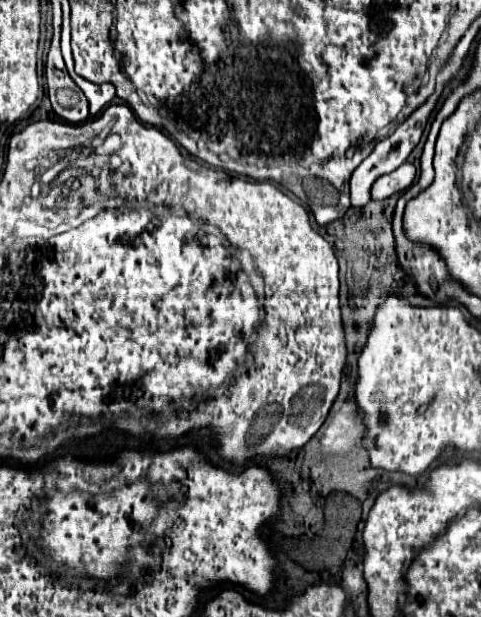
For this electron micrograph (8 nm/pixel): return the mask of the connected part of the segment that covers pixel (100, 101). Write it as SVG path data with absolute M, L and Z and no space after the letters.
M72 66L68 68L68 72L70 72L70 78L78 84L78 88L80 88L80 90L84 92L84 96L88 98L90 114L92 114L92 116L100 114L100 110L102 110L104 106L108 106L108 104L112 102L112 98L116 96L116 90L114 90L112 84L92 84L92 82L80 78L80 76L72 70Z

